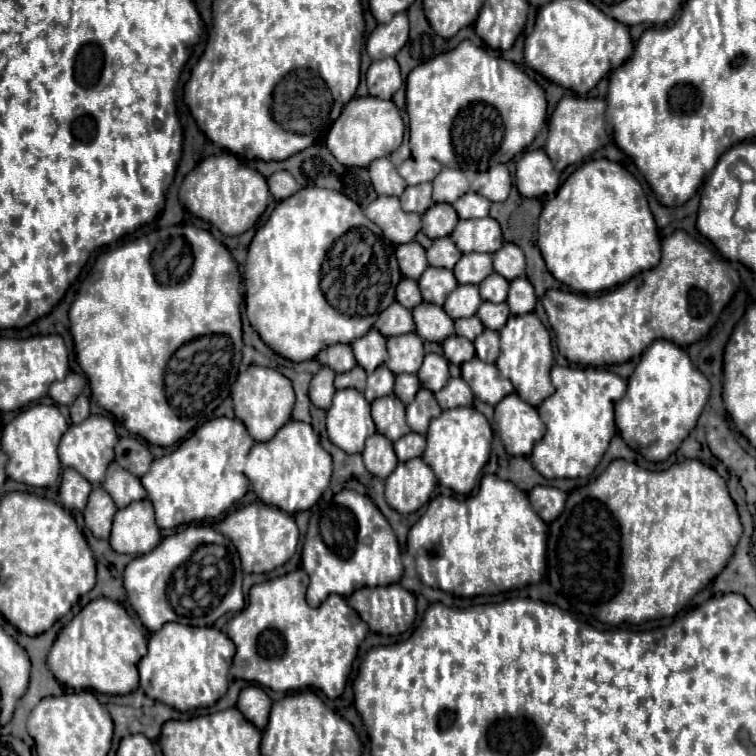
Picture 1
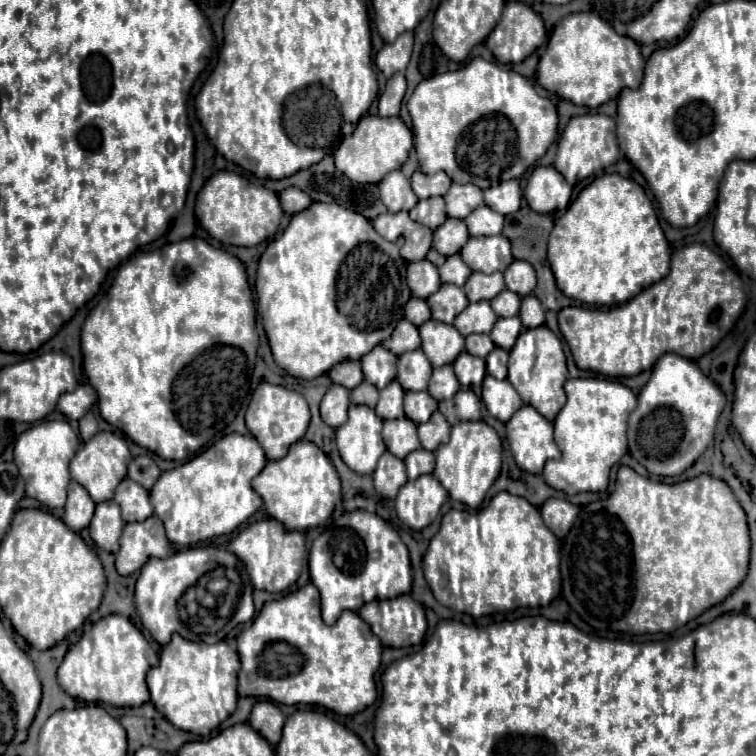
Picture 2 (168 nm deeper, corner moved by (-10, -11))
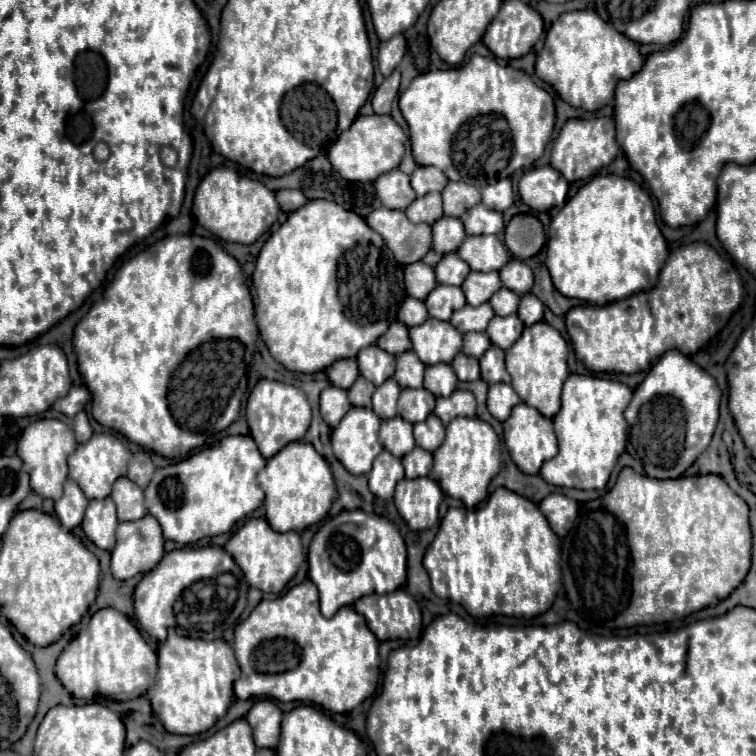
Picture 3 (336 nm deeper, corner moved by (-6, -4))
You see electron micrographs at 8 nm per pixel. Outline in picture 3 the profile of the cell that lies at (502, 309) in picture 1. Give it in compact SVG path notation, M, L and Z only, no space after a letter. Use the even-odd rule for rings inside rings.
M517 314L495 316L491 318L491 324L487 326L487 336L497 348L507 350L519 338L519 332L523 332L523 328L525 324L519 320Z

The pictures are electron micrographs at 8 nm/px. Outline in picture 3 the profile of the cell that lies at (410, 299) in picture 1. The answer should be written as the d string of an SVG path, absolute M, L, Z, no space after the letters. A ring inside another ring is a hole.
M405 298L405 302L399 308L399 316L397 318L407 326L415 326L415 324L421 324L423 320L427 320L427 308L425 308L423 300Z

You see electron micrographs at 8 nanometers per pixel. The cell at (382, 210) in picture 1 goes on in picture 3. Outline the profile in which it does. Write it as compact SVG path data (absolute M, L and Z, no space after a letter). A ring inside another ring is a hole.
M377 208L367 216L367 224L383 236L399 264L413 264L431 248L431 226L411 224L403 210Z

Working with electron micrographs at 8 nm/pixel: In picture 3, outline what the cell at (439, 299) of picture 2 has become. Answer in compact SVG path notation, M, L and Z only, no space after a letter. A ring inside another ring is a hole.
M437 284L431 290L431 294L425 298L429 316L437 320L449 320L451 312L463 308L463 304L467 304L463 290L455 286L447 286L447 284Z

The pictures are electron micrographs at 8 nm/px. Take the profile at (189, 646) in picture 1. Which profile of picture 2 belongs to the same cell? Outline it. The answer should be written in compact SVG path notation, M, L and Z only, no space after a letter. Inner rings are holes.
M178 633L161 651L159 665L147 673L151 703L177 729L207 737L225 721L237 705L239 655L225 641L215 645L191 643Z

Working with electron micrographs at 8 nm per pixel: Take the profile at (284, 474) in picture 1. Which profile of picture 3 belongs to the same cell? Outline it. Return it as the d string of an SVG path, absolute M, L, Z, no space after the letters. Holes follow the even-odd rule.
M291 442L287 444L287 448L269 458L267 466L257 474L257 482L265 492L263 504L267 512L267 522L277 532L289 532L289 530L301 532L307 526L317 524L323 516L327 516L336 498L331 466L307 442Z

